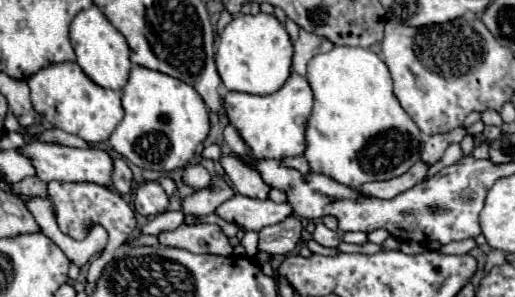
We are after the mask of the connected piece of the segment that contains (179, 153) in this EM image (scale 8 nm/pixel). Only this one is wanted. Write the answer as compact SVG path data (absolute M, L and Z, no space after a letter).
M132 66L122 94L122 108L124 120L116 126L108 142L128 162L146 170L170 172L184 168L208 136L208 108L198 92L182 80L150 68Z

